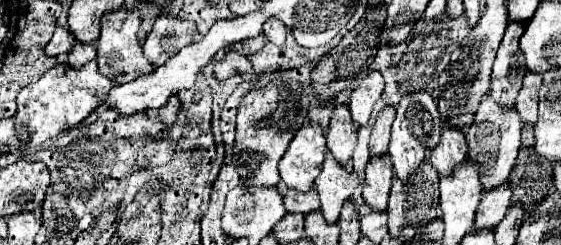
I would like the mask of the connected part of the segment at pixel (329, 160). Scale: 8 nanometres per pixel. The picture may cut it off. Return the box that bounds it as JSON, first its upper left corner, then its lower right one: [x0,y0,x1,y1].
[314,151,358,223]

